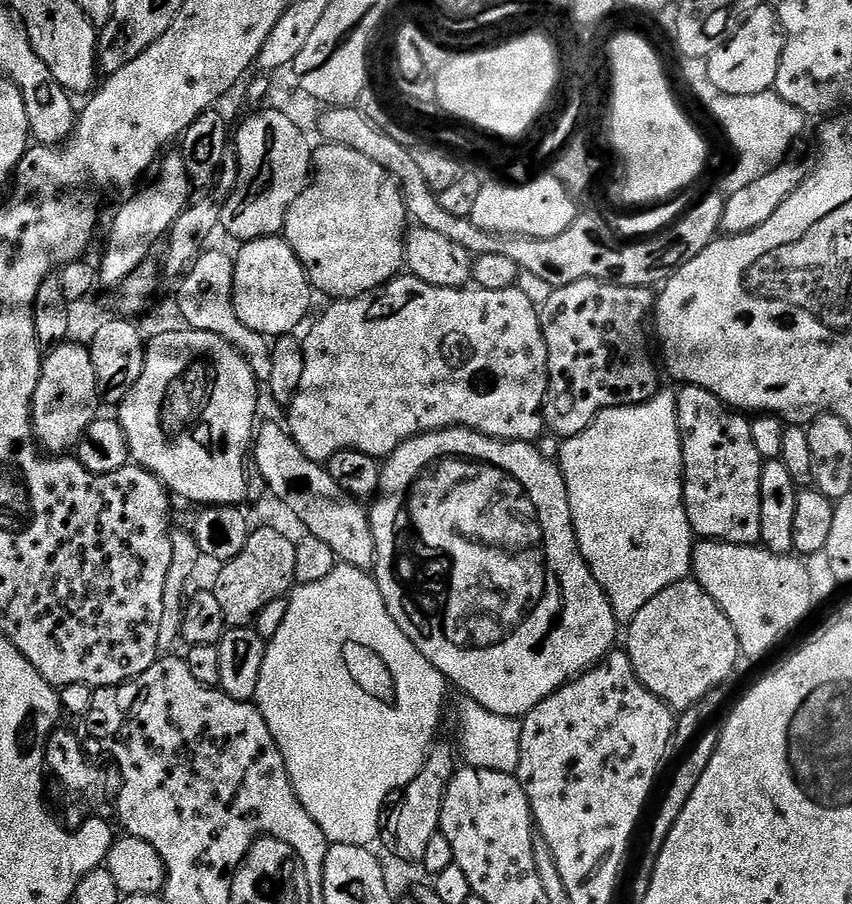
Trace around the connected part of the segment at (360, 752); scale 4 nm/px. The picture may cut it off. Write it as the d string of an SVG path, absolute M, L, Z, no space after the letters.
M337 563L333 571L322 578L318 582L310 582L309 584L301 584L287 597L288 609L286 610L286 619L283 620L282 626L278 629L278 634L274 634L272 640L267 641L268 649L266 650L266 658L262 662L262 674L258 674L258 690L256 691L256 699L254 701L259 708L262 718L266 718L266 726L270 726L270 734L274 734L274 742L278 746L278 750L282 754L282 758L286 762L286 770L290 782L294 786L296 796L302 802L302 806L306 810L306 814L310 814L310 818L314 818L314 822L318 822L318 826L325 834L328 835L332 844L359 844L361 846L375 845L376 835L382 832L382 817L385 815L386 807L384 803L388 800L388 795L399 793L411 782L415 776L420 773L424 765L424 759L428 757L428 751L432 749L432 745L437 743L438 736L436 731L440 728L440 719L444 716L444 703L448 700L448 692L450 693L450 685L445 680L444 675L426 659L418 650L418 646L414 646L414 642L410 642L410 638L406 638L406 634L402 634L402 630L398 626L398 622L394 622L394 618L390 618L390 610L386 610L386 602L382 598L382 594L378 590L375 579L365 569L355 568L349 564Z

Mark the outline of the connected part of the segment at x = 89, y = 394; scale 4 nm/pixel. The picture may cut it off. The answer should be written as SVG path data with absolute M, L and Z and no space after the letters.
M65 342L51 349L43 357L40 366L40 381L38 390L34 390L32 399L32 434L41 449L48 454L68 454L80 443L86 430L98 418L96 412L102 408L98 382L94 378L94 362L92 361L92 349L80 344Z

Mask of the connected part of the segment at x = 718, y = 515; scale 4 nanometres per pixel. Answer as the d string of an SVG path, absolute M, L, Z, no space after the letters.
M693 384L676 392L676 417L682 437L684 505L693 533L706 540L721 540L727 544L759 545L762 530L760 479L764 464L750 434L749 417L723 404L717 396L710 394L710 390L702 390Z

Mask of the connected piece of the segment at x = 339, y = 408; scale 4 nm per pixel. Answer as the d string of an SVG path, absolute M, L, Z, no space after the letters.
M401 274L372 292L329 304L332 305L317 318L308 337L303 337L302 382L298 386L298 394L294 394L291 404L286 408L286 427L306 458L327 462L339 452L361 452L373 458L387 458L412 436L419 436L422 432L437 432L443 428L472 428L496 440L539 441L540 432L545 431L543 411L544 399L548 393L548 351L540 325L540 309L534 302L530 302L530 298L526 298L526 294L522 294L520 287L506 290L486 290L475 286L443 288L422 282L417 276Z

